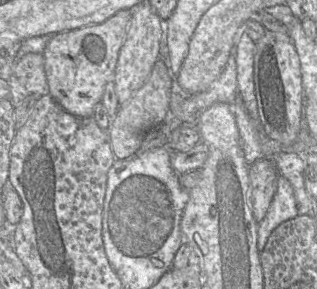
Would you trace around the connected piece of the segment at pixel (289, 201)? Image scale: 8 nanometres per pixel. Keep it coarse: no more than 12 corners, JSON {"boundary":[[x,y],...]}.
{"boundary":[[279,175],[277,189],[258,227],[261,253],[271,233],[298,216],[290,182]]}

